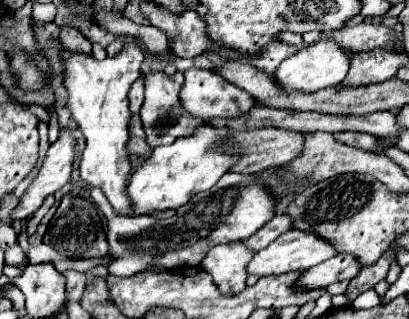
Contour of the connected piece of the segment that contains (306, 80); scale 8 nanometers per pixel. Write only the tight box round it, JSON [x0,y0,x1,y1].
[274,39,352,91]

